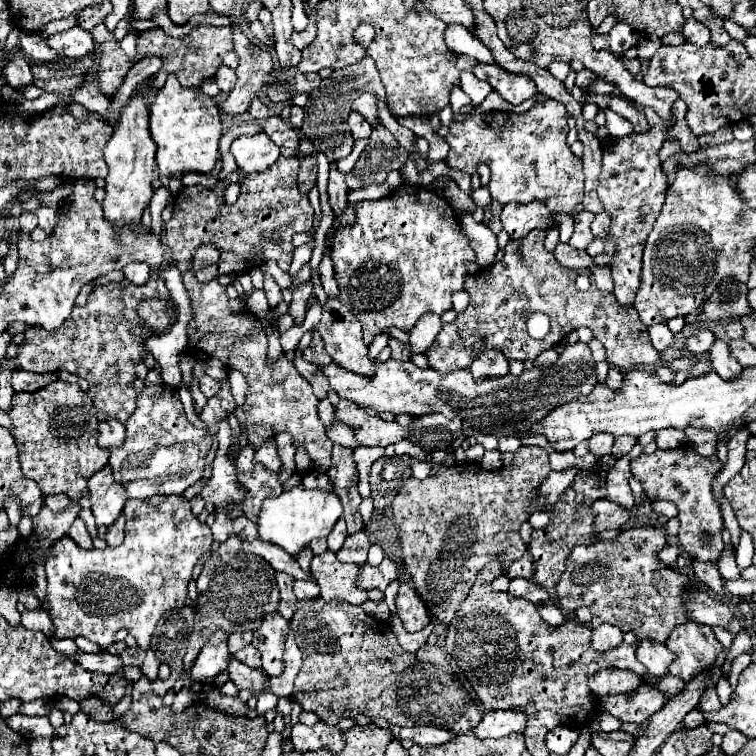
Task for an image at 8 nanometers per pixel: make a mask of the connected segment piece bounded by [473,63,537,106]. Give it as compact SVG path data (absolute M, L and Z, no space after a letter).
M479 63L473 68L473 74L479 80L489 82L493 86L493 90L513 106L517 106L537 94L537 86L531 78L505 72L503 68L493 66L493 64Z

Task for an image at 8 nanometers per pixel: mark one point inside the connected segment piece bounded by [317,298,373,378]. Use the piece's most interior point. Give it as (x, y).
(341, 332)

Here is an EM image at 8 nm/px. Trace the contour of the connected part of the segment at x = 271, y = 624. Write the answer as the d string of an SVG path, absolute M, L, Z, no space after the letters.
M269 614L253 634L253 646L261 650L263 670L267 676L283 672L283 646L289 634L289 622L281 614Z

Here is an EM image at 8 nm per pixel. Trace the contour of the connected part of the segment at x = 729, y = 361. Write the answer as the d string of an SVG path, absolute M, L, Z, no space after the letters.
M725 340L715 342L715 346L709 350L709 360L713 364L713 370L721 376L721 378L735 378L741 372L741 364L735 360L735 356L731 354L731 348Z

